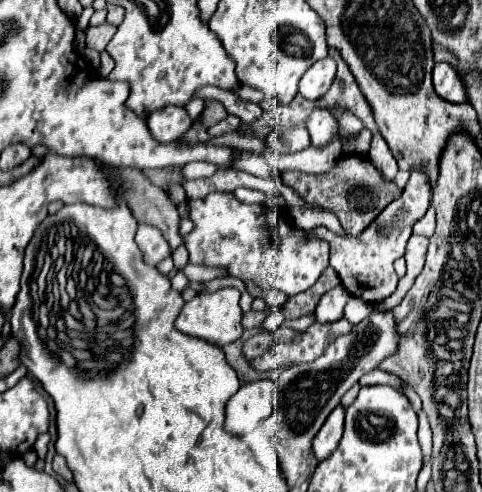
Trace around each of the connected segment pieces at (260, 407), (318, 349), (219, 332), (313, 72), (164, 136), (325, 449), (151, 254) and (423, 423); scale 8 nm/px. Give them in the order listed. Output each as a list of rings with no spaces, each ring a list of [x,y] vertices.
[[[270,379],[244,383],[226,405],[226,431],[246,435],[272,415],[276,385]]]
[[[338,319],[334,323],[312,323],[300,337],[292,341],[276,341],[272,347],[268,347],[266,353],[250,361],[250,365],[256,371],[272,371],[286,367],[290,363],[308,363],[320,357],[326,349],[326,345],[340,335],[350,333],[352,323],[346,319]]]
[[[226,287],[226,289],[218,289],[218,291],[212,291],[212,293],[202,293],[202,295],[196,295],[192,301],[184,303],[178,319],[176,319],[176,329],[184,335],[190,335],[190,337],[196,337],[196,339],[204,339],[212,345],[228,345],[228,343],[234,343],[236,339],[242,337],[242,325],[240,325],[240,319],[242,319],[242,309],[238,305],[240,301],[240,291],[234,289],[234,287]]]
[[[332,57],[320,59],[304,73],[304,77],[300,79],[298,91],[302,93],[304,99],[316,101],[330,89],[334,75],[336,75],[336,61]]]
[[[170,105],[170,107],[150,113],[146,123],[148,123],[156,141],[172,143],[172,141],[178,141],[192,127],[194,121],[188,117],[184,107]]]
[[[338,405],[330,417],[326,419],[326,423],[322,425],[322,429],[318,431],[318,435],[312,439],[312,451],[316,461],[326,461],[330,457],[330,453],[334,453],[334,449],[338,447],[338,441],[342,437],[342,427],[344,427],[344,409]]]
[[[138,225],[138,233],[134,241],[142,251],[146,265],[156,267],[162,259],[170,255],[170,249],[166,249],[166,241],[162,241],[162,233],[158,233],[158,229],[154,229],[152,225]]]
[[[424,411],[418,413],[418,441],[422,449],[423,463],[430,460],[432,454],[432,430]]]

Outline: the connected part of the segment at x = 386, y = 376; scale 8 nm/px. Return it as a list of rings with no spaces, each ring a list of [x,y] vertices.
[[[374,369],[374,371],[370,371],[370,373],[366,373],[360,381],[358,381],[362,387],[364,385],[382,385],[382,383],[388,383],[388,385],[392,385],[394,389],[402,389],[402,387],[406,387],[406,383],[404,381],[398,381],[392,373],[384,373],[384,371],[380,371],[380,369]]]

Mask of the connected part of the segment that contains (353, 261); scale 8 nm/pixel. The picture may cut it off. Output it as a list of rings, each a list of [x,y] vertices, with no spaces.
[[[412,173],[404,193],[392,201],[358,237],[350,235],[336,235],[334,233],[334,249],[330,255],[330,267],[338,273],[342,287],[362,299],[364,303],[376,305],[390,297],[398,285],[398,275],[394,271],[394,261],[404,257],[406,243],[412,235],[414,223],[428,211],[430,207],[430,185],[422,173]]]

